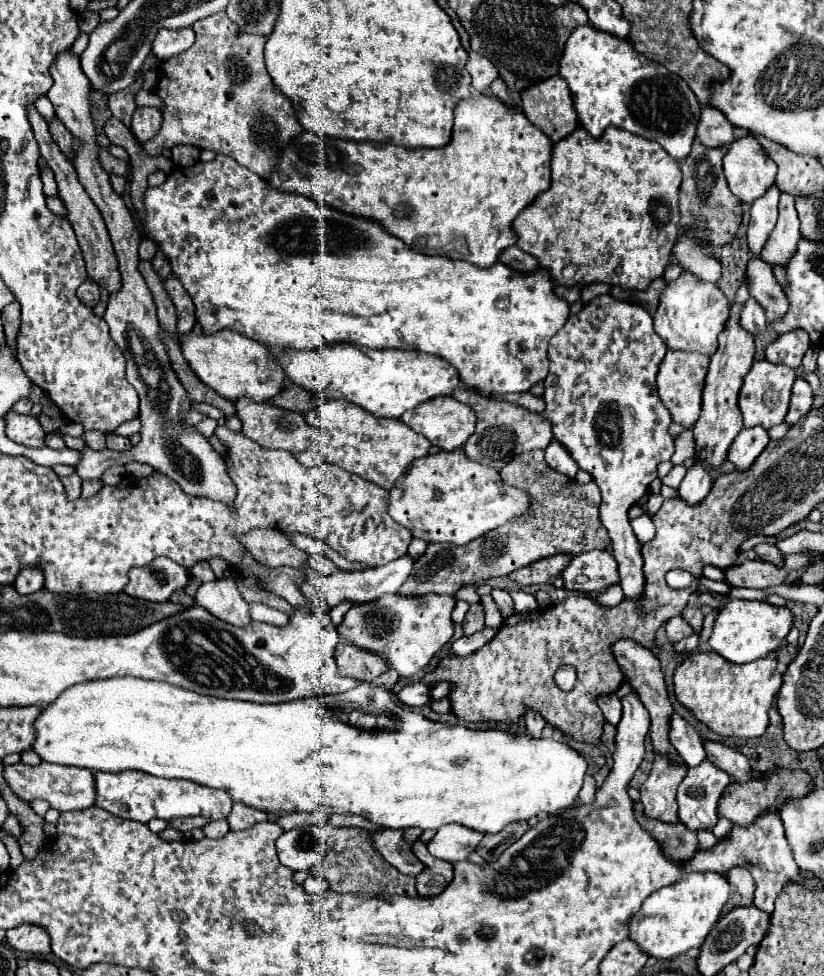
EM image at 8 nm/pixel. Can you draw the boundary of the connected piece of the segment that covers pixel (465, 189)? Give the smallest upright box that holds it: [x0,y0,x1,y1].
[268,95,554,267]

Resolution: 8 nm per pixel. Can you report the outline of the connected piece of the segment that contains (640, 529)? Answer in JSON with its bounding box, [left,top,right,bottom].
[632,513,656,543]

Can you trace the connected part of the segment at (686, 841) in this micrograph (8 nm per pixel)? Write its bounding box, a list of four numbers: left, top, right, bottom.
[634,801,698,861]

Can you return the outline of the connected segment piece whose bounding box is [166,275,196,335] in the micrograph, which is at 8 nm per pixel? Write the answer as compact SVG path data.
M170 275L166 279L166 291L172 297L174 307L176 307L176 317L178 317L176 327L178 327L178 333L180 335L190 333L194 323L196 323L196 313L194 313L194 303L192 303L188 291L184 289L184 285L180 283L180 279L176 275Z

